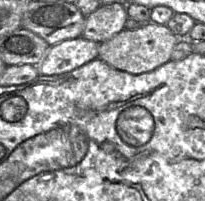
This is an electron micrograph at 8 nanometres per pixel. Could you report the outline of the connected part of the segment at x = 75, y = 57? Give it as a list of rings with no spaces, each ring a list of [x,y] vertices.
[[[82,36],[61,41],[50,46],[46,56],[34,66],[39,75],[71,72],[98,58],[99,44]]]

